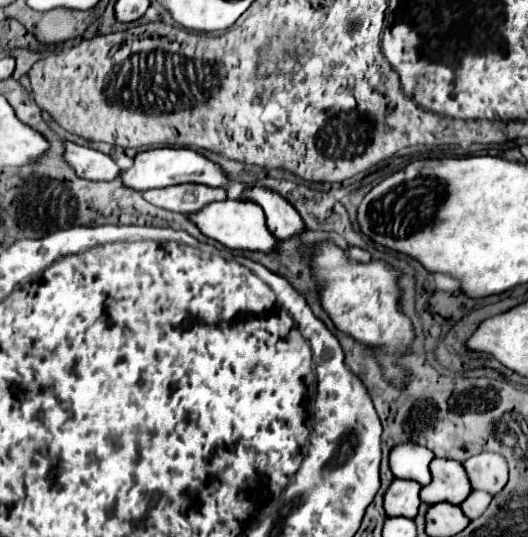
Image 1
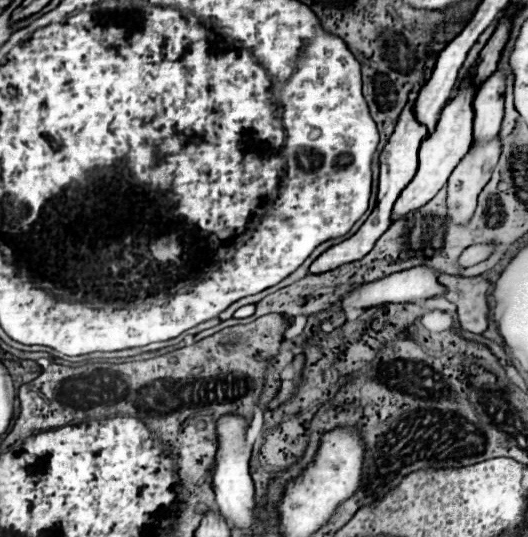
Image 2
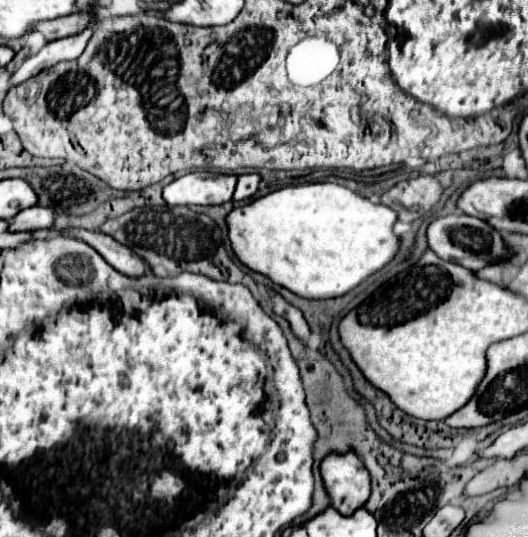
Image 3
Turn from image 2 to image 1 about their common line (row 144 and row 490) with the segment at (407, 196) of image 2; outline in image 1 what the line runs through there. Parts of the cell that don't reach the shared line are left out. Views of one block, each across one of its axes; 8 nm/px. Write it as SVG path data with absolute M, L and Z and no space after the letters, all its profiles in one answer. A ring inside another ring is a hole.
M434 458L430 462L430 474L432 482L420 490L420 498L426 504L438 504L438 502L460 504L472 492L468 476L462 464L456 460Z

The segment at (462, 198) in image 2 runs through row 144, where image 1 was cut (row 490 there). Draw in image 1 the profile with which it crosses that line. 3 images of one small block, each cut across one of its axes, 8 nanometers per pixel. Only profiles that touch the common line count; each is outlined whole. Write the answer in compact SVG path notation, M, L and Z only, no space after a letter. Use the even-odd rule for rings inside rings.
M482 452L464 462L464 470L472 484L472 490L484 490L488 494L498 494L508 482L508 466L500 454Z

